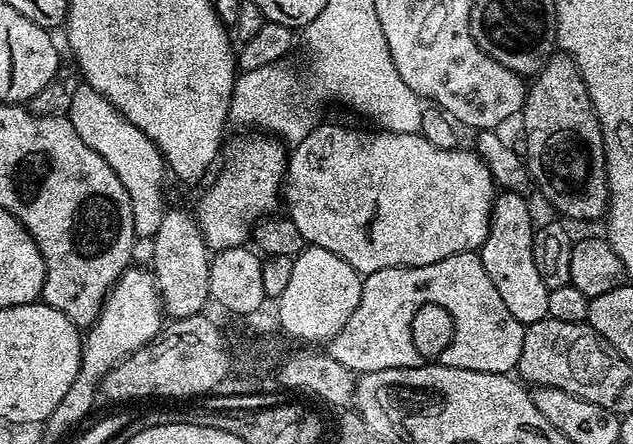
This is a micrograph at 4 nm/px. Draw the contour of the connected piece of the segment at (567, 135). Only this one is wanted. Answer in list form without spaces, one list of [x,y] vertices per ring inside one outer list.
[[[556,51],[552,53],[550,59],[545,63],[545,67],[539,73],[536,73],[530,82],[527,90],[527,98],[521,110],[521,118],[523,117],[523,133],[527,136],[527,153],[525,149],[525,160],[527,162],[527,172],[531,175],[531,180],[543,192],[543,197],[556,209],[560,218],[571,221],[595,221],[604,216],[607,212],[607,203],[609,194],[607,191],[607,164],[605,163],[605,147],[603,146],[603,132],[599,126],[599,120],[595,114],[593,103],[589,99],[589,91],[585,87],[585,79],[581,79],[581,71],[577,67],[577,63],[568,53]]]

